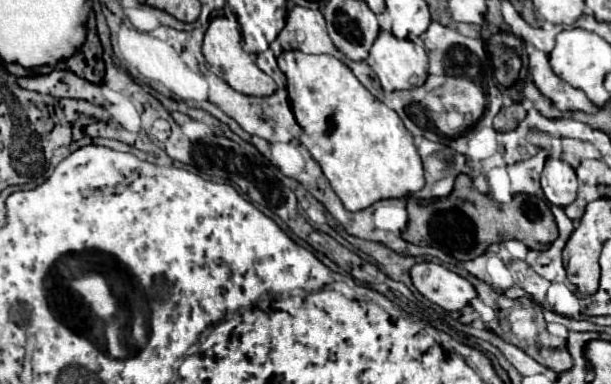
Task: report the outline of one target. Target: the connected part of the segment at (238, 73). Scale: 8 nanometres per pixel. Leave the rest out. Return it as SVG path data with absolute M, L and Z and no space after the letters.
M215 17L209 23L209 27L207 27L204 35L203 55L205 55L207 63L211 65L211 69L223 81L227 81L233 89L237 89L239 93L255 95L255 97L265 97L265 95L273 95L275 93L275 81L269 75L265 75L255 65L255 61L251 59L249 53L245 53L243 37L241 37L241 27L239 27L235 17Z

